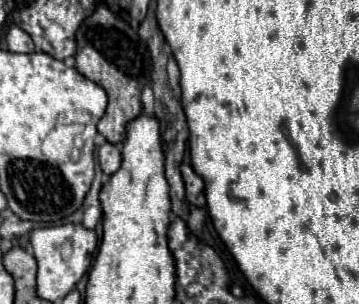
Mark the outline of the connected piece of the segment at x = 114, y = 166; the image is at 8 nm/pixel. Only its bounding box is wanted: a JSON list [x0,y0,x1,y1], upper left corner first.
[99,142,121,176]

